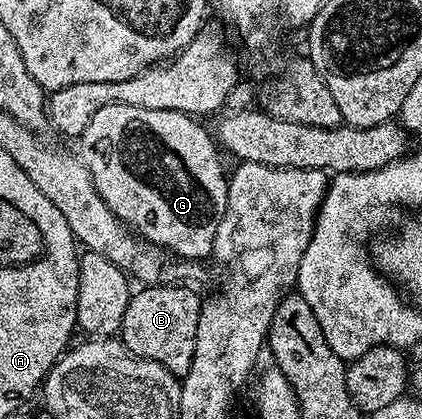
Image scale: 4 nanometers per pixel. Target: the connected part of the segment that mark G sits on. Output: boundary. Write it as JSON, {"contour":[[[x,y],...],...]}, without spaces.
{"contour":[[[115,104],[98,110],[98,114],[94,114],[94,118],[90,118],[90,126],[86,126],[86,130],[78,137],[78,144],[80,144],[78,155],[84,161],[86,170],[90,170],[90,178],[94,182],[98,194],[102,194],[108,209],[118,219],[124,221],[141,240],[149,244],[156,244],[157,247],[171,252],[173,256],[181,260],[193,262],[204,262],[204,259],[207,261],[211,257],[214,234],[218,234],[218,222],[222,222],[222,214],[226,214],[226,198],[228,197],[228,176],[226,175],[226,168],[224,172],[223,166],[220,165],[221,153],[218,151],[218,145],[213,133],[209,129],[207,132],[200,124],[203,123],[199,119],[187,116],[184,112],[142,110],[138,106]]]}

